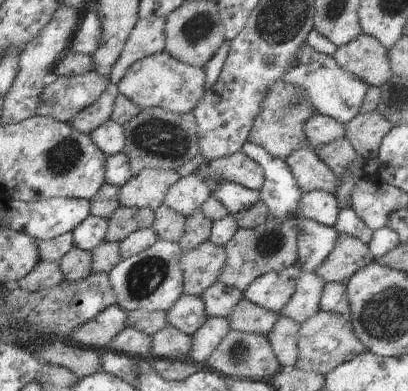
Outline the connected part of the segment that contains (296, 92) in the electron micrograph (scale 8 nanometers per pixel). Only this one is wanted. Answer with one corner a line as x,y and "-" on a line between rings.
283,79
276,81
264,95
261,111
253,121
248,141
260,145
270,155
285,160
294,153
294,149
313,146
304,135
304,123
315,113
314,105
300,87
294,87

